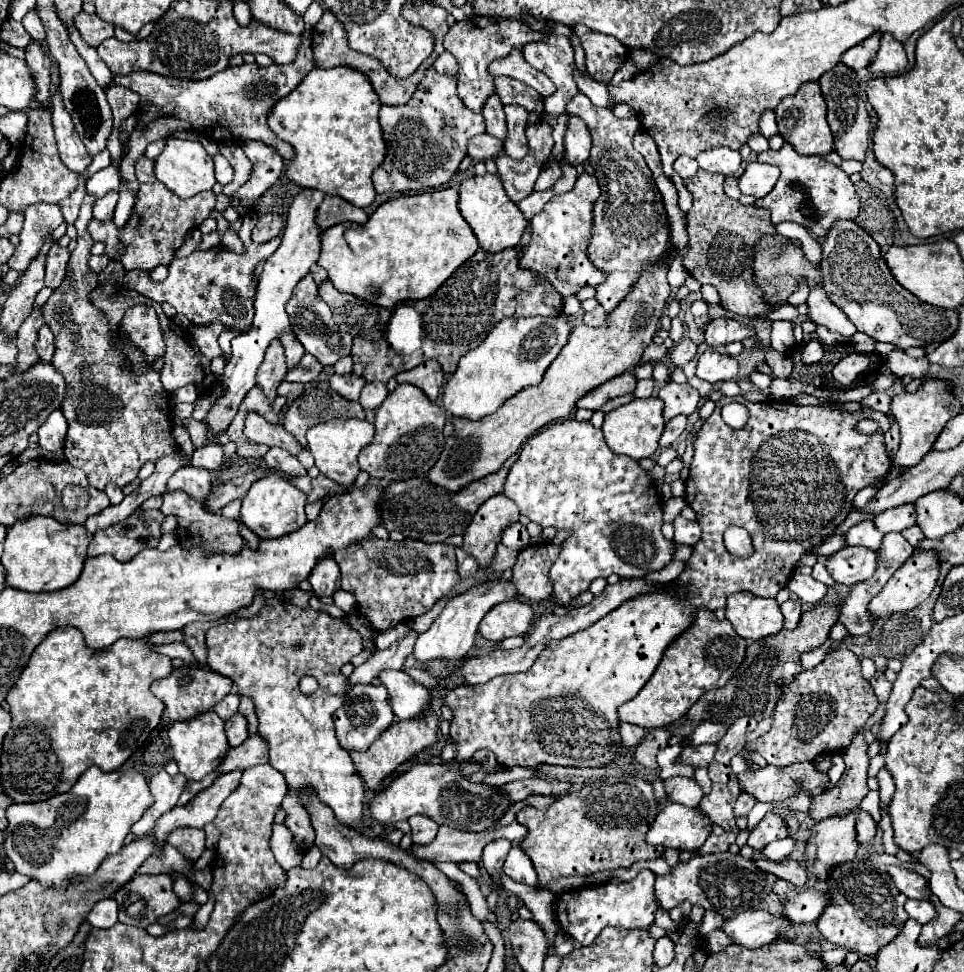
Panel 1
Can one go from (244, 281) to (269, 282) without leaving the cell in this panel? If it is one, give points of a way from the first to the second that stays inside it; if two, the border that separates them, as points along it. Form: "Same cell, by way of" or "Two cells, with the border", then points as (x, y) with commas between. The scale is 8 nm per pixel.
Two cells, with the border (240, 334), (248, 332), (249, 328), (252, 326), (253, 318), (255, 315), (254, 299), (256, 298), (256, 293), (258, 292), (258, 283)

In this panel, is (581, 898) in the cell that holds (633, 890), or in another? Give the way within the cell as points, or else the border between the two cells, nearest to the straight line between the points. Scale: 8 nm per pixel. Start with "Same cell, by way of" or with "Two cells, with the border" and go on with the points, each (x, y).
Same cell, by way of (606, 909)

